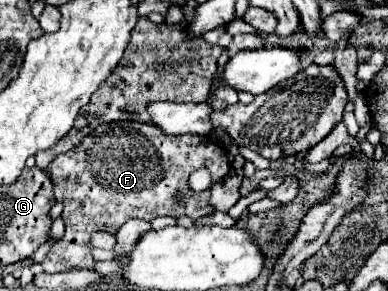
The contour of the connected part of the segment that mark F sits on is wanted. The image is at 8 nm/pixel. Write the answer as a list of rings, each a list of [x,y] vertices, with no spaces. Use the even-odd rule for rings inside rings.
[[[111,122],[111,124],[97,126],[89,136],[83,138],[83,142],[79,146],[57,156],[49,166],[53,186],[55,186],[55,198],[57,198],[57,202],[61,202],[65,206],[63,214],[61,214],[61,218],[65,220],[65,234],[41,262],[43,270],[51,272],[51,274],[69,272],[73,268],[93,270],[95,258],[91,256],[91,250],[85,248],[85,244],[89,244],[89,240],[91,240],[91,234],[99,232],[99,230],[117,234],[117,230],[129,218],[141,218],[141,220],[151,222],[157,216],[179,218],[185,214],[185,216],[197,220],[201,216],[211,214],[213,212],[213,206],[209,204],[211,190],[197,194],[197,192],[189,190],[189,186],[187,186],[189,174],[193,170],[205,168],[205,166],[211,170],[213,184],[223,180],[231,172],[227,150],[223,146],[219,146],[215,140],[211,140],[209,136],[169,136],[163,130],[159,130],[157,126],[141,124],[141,122]],[[177,192],[181,194],[181,202],[175,200]]]

